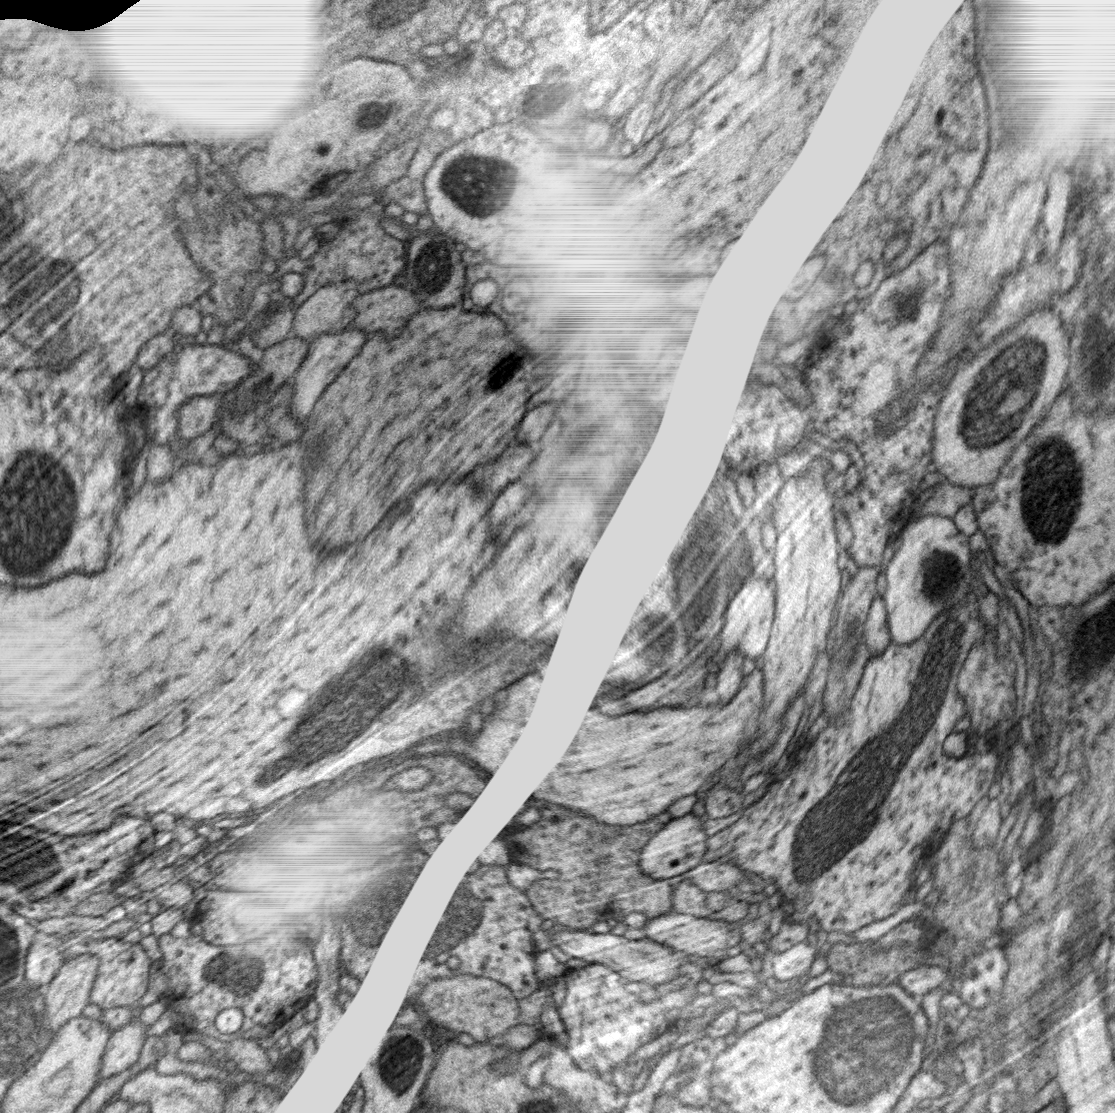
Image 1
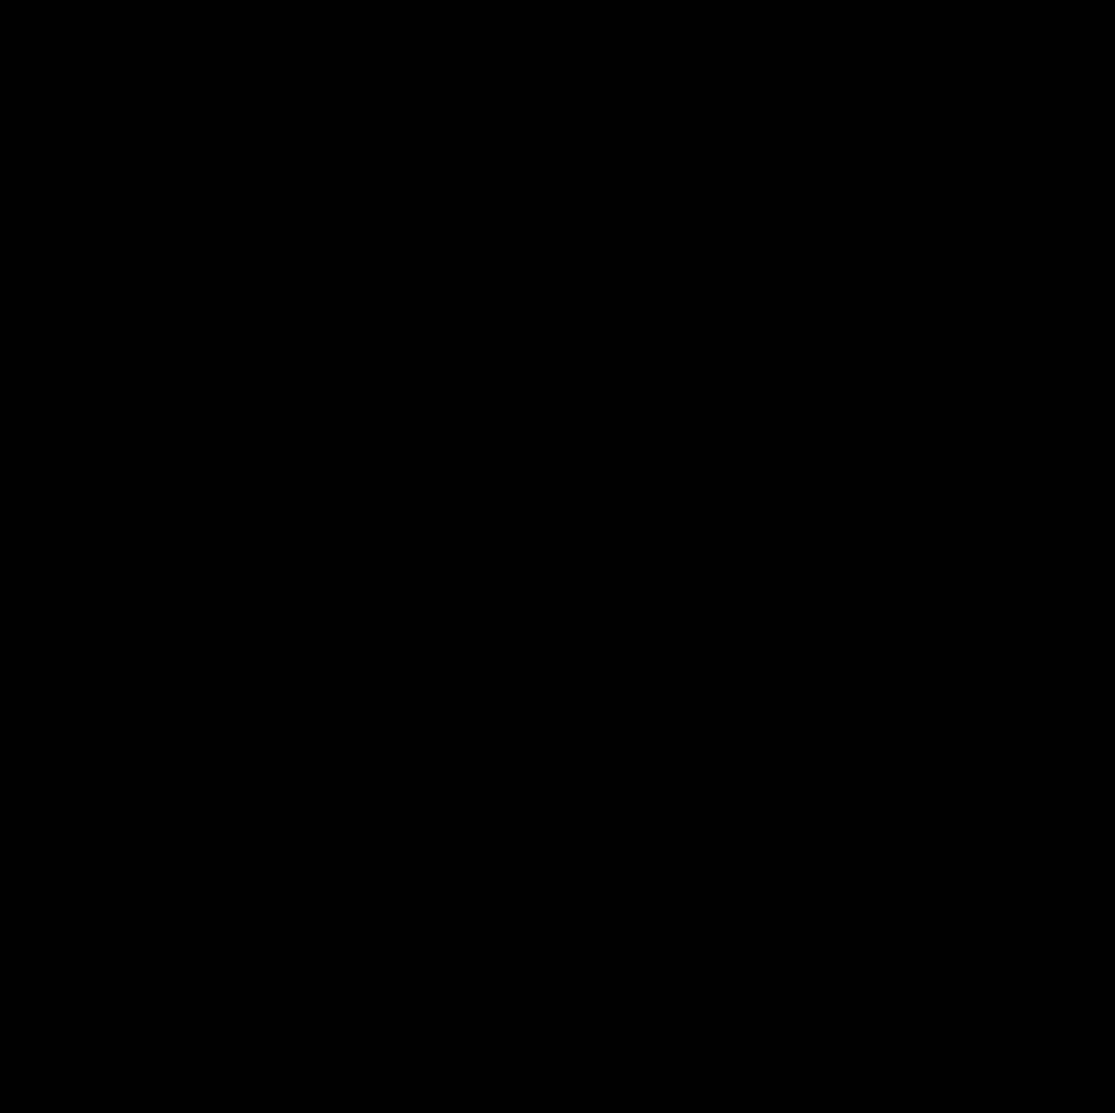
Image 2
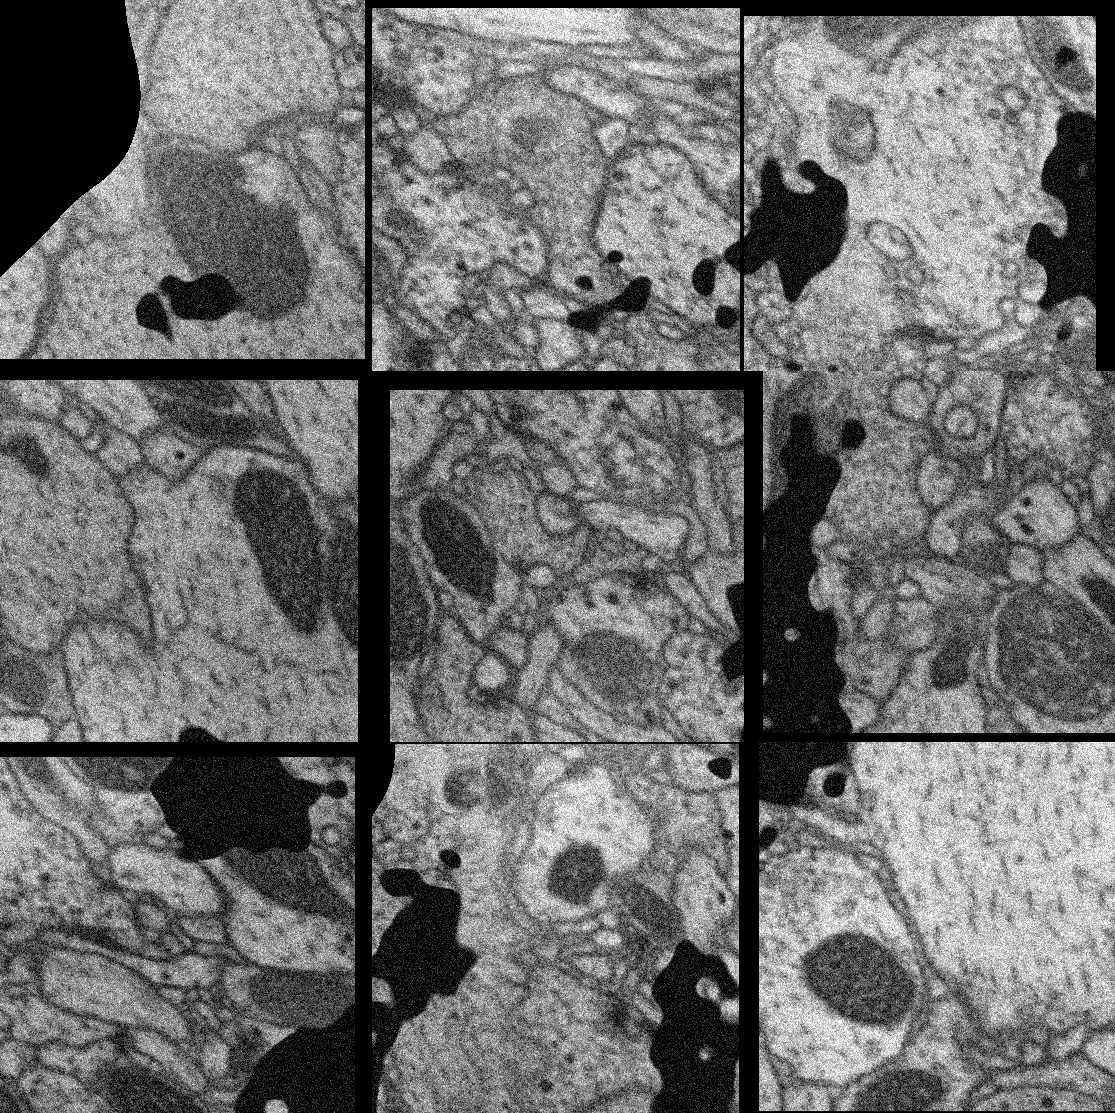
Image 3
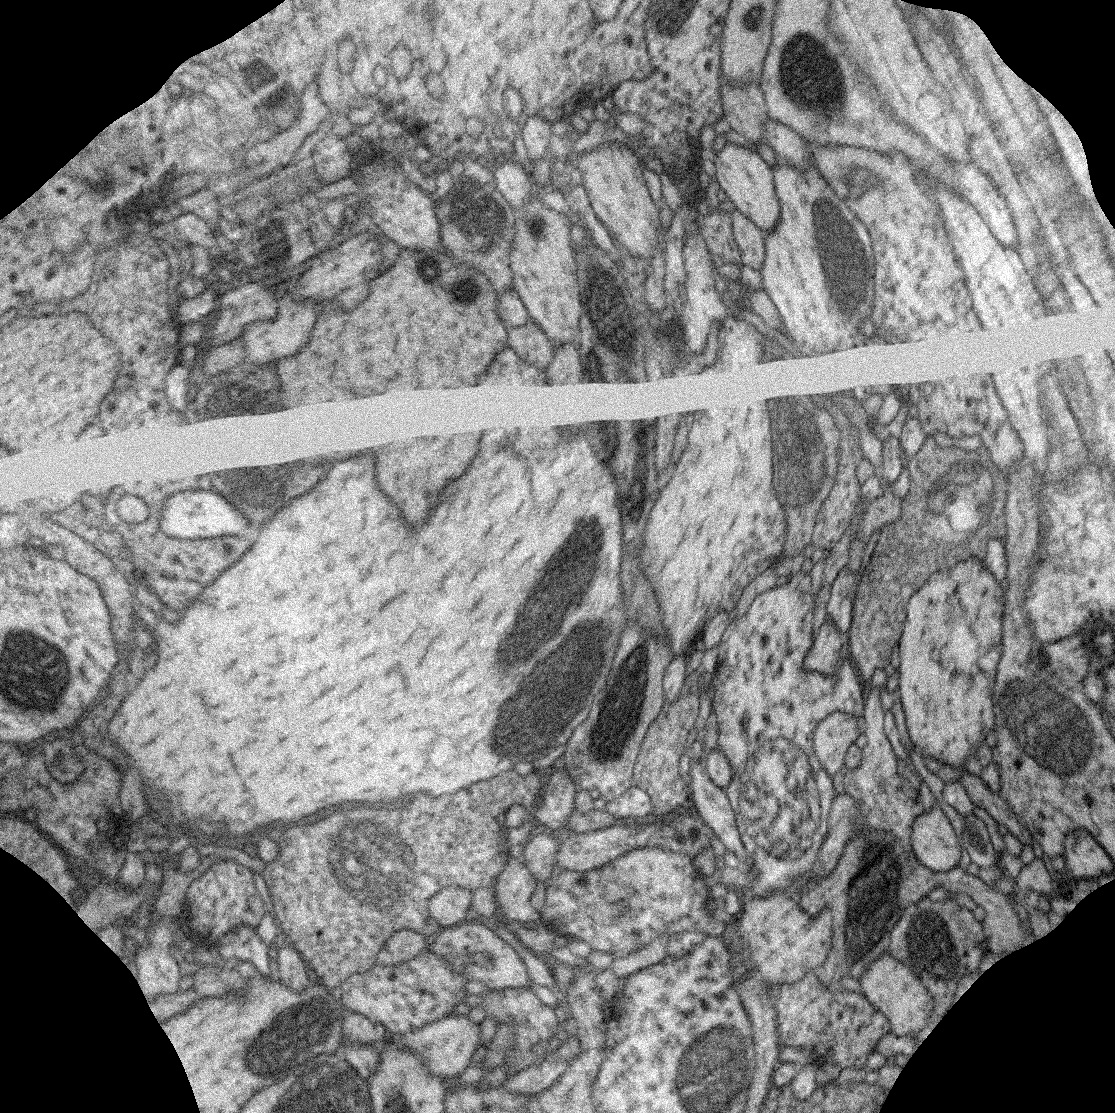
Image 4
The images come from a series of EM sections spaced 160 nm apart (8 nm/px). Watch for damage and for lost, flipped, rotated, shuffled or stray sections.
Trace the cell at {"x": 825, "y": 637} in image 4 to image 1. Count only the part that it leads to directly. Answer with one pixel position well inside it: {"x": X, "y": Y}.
{"x": 687, "y": 933}

